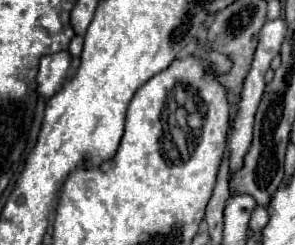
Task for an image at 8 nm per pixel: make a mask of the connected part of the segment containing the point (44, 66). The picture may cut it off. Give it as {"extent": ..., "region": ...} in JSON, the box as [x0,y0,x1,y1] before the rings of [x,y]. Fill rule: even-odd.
{"extent":[36,51,70,99],"region":[[[58,51],[52,55],[44,55],[40,59],[36,83],[38,83],[38,93],[44,99],[50,99],[52,93],[56,93],[56,89],[60,89],[60,81],[64,81],[64,77],[68,77],[68,67],[70,67],[68,51]]]}

